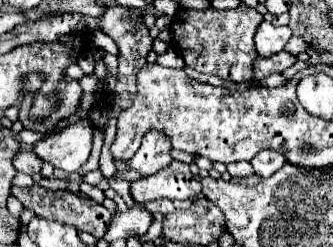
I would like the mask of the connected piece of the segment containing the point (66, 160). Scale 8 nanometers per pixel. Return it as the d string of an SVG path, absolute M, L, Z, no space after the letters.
M82 119L66 127L62 133L38 141L34 153L42 161L50 161L54 167L66 173L74 173L90 157L92 135L94 135L92 123L88 119Z

